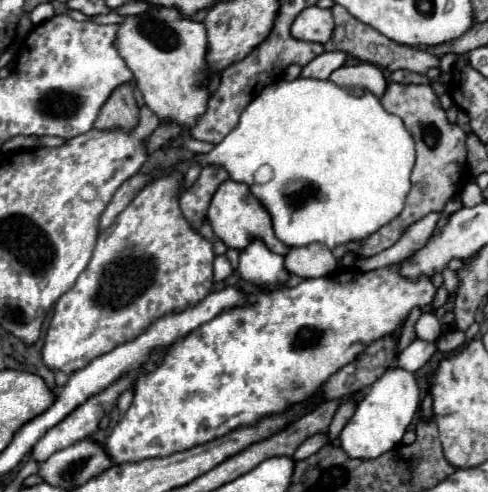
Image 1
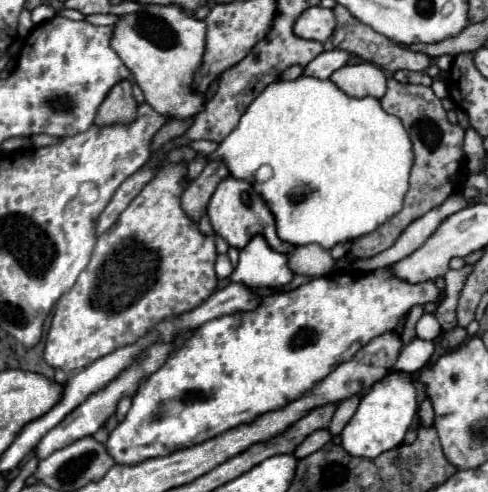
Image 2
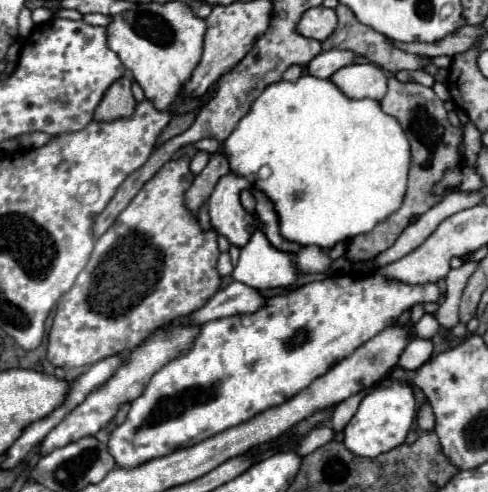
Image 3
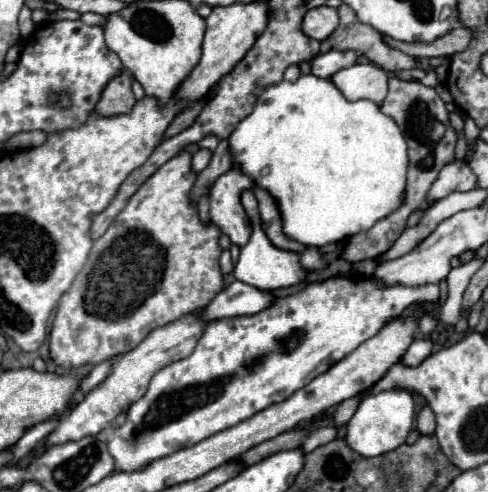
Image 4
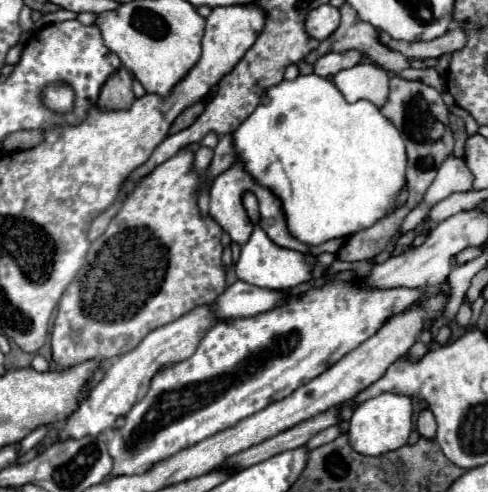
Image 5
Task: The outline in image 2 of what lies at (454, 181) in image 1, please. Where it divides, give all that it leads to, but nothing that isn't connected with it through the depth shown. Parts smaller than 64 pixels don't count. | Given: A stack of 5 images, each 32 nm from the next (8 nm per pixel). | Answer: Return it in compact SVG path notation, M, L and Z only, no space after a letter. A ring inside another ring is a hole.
M394 78L388 80L388 92L380 100L384 112L394 114L400 118L402 126L410 134L412 148L414 148L414 164L410 172L410 190L404 198L404 206L398 214L394 214L388 222L378 226L374 232L360 236L352 242L352 248L348 256L352 258L372 258L380 254L382 250L390 248L396 238L404 232L408 224L412 224L416 218L424 216L428 210L440 206L452 192L458 190L458 186L450 184L450 176L458 174L462 170L462 158L464 158L464 130L460 126L448 124L446 110L442 108L442 100L436 98L432 88L420 86L420 84L400 84Z

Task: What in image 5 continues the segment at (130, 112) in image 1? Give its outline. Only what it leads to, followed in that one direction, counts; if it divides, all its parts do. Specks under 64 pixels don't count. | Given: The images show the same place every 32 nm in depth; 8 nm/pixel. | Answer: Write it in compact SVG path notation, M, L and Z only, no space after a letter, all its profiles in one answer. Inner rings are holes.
M120 66L102 86L98 96L98 108L102 110L126 110L136 100L132 92L132 74Z

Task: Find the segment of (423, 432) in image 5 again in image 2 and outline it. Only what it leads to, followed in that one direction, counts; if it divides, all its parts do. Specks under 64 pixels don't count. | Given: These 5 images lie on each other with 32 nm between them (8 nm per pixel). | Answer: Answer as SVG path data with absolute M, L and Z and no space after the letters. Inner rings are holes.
M428 398L420 404L418 418L420 418L420 426L424 426L424 428L428 428L428 426L434 424L434 410L432 410L432 404L430 404Z

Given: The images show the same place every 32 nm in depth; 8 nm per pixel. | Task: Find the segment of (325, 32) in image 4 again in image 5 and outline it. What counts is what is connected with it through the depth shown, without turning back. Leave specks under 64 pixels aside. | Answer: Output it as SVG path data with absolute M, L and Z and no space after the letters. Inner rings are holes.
M324 4L308 14L306 32L316 40L324 40L338 28L338 24L340 24L340 10L330 4Z

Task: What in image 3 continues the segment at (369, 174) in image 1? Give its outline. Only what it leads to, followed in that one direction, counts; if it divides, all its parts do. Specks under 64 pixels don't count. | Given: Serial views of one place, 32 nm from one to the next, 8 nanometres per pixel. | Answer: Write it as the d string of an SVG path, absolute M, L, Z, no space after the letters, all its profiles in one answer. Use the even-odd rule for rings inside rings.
M310 74L296 82L270 84L228 136L224 152L232 172L252 180L274 202L282 236L302 246L314 244L320 248L332 248L352 236L370 232L380 220L396 212L404 200L410 168L408 140L396 118L384 114L376 100L350 100L332 80Z

